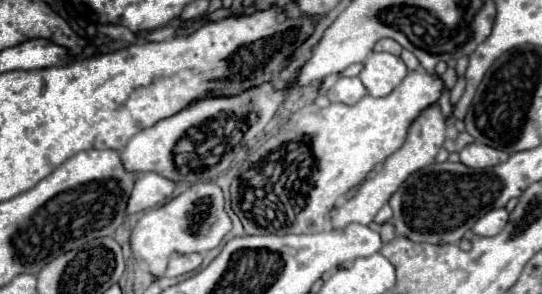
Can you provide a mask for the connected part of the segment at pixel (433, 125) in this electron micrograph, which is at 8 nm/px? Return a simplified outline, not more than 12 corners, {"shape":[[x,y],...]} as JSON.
{"shape":[[437,105],[413,121],[407,141],[357,193],[331,207],[333,229],[369,225],[411,173],[445,141]]}

